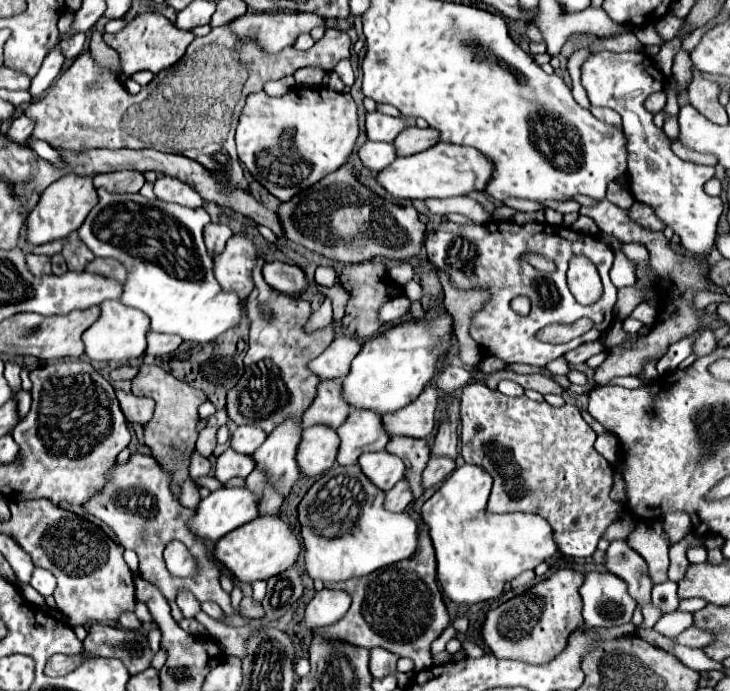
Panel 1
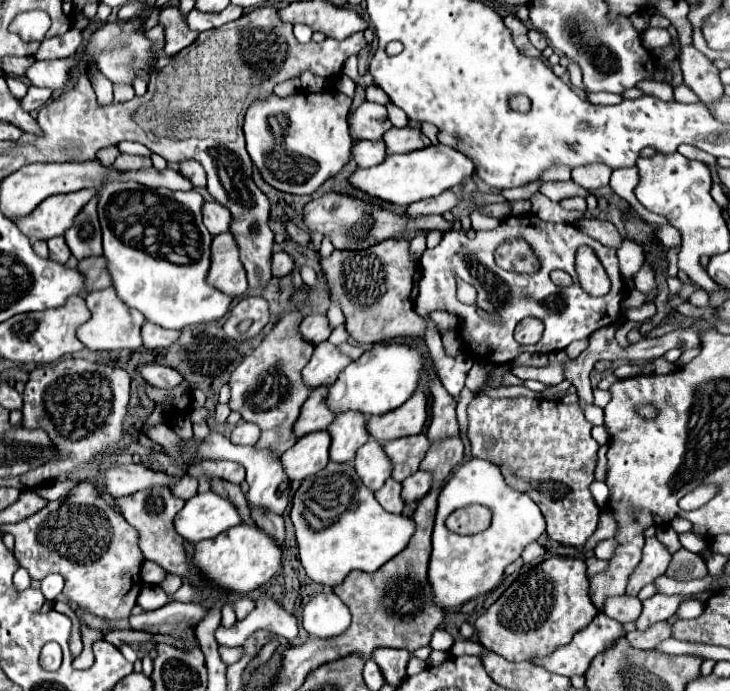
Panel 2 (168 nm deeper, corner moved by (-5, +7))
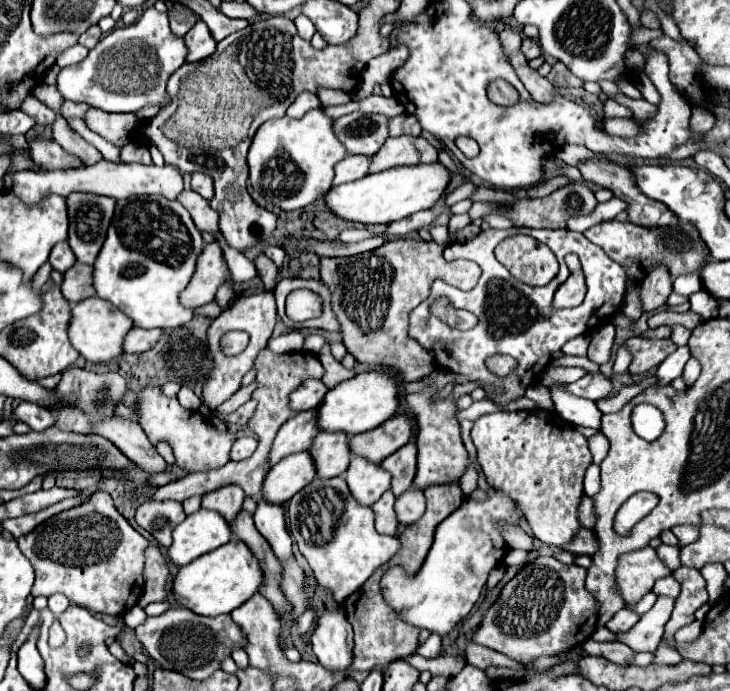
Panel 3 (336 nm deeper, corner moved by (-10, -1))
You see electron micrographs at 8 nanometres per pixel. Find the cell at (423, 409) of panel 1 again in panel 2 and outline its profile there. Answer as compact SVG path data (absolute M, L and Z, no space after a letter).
M416 391L402 407L378 417L370 417L366 423L366 431L384 445L386 441L418 435L426 423L426 395Z

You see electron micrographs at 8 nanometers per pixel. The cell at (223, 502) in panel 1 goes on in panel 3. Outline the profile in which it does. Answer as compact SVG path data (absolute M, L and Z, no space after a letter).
M199 509L193 515L187 515L187 519L173 529L169 559L177 565L187 565L195 557L225 545L231 537L231 527L219 513Z

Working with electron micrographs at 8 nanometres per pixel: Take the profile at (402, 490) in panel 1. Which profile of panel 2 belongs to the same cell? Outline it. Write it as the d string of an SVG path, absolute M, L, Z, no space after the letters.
M386 479L384 487L378 489L378 491L374 493L374 497L376 497L376 501L378 501L388 513L402 513L404 501L402 501L402 497L400 497L400 489L402 489L402 485L400 485L398 481Z

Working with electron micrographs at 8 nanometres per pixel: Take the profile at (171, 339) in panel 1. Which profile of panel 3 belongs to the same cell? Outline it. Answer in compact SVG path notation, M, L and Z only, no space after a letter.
M133 327L123 343L123 351L125 353L145 353L149 349L153 349L157 345L157 341L161 339L163 329L139 329Z

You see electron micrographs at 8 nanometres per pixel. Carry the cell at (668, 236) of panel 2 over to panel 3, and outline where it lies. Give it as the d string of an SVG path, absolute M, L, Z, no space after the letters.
M613 219L587 229L585 235L591 243L599 245L607 257L623 265L627 271L627 279L633 283L639 283L655 263L665 263L673 277L681 275L683 271L699 269L699 265L705 263L707 253L705 243L701 241L695 227L691 227L691 223L681 223L681 227L675 229L645 229L633 223L621 223Z

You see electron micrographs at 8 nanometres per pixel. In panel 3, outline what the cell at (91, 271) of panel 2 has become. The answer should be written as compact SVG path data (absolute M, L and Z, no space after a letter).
M75 263L63 277L63 285L61 285L63 297L69 303L79 303L83 299L95 297L95 287L93 287L93 267L91 265L83 265L83 263Z

